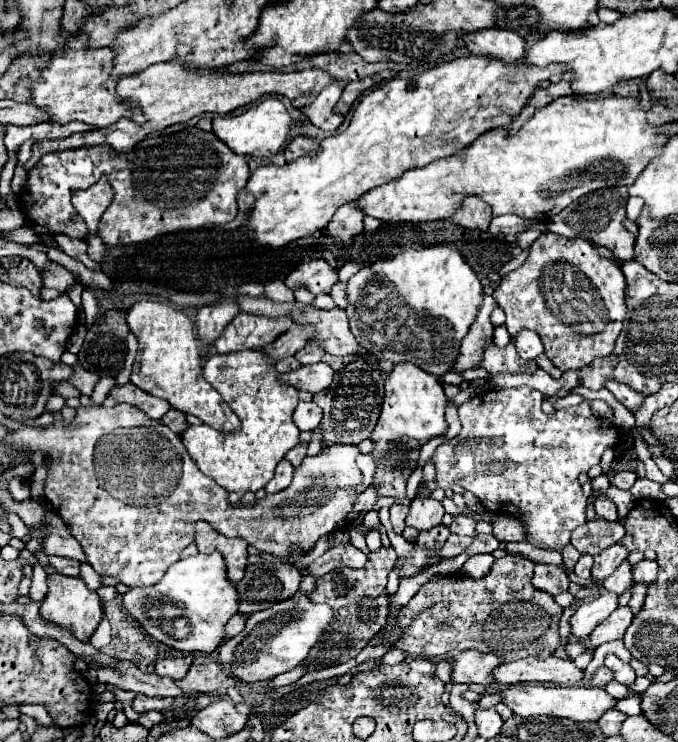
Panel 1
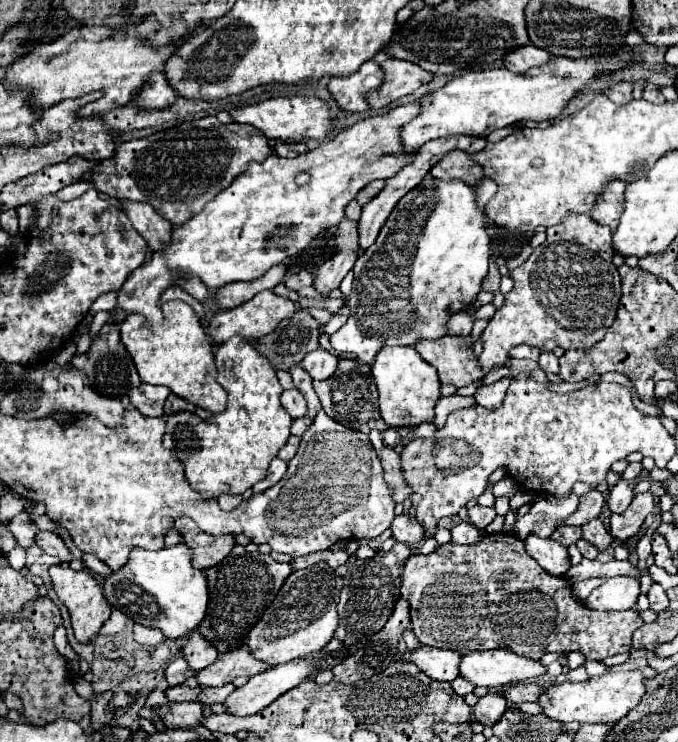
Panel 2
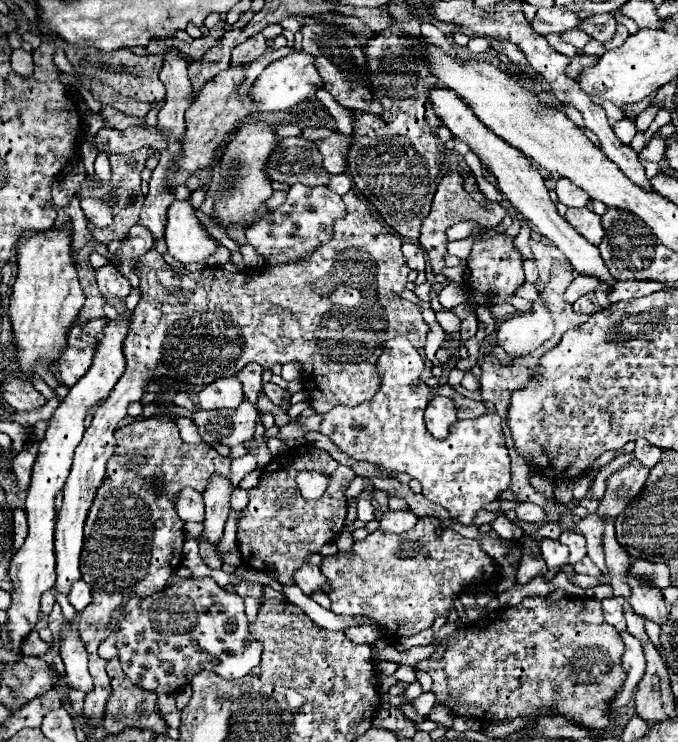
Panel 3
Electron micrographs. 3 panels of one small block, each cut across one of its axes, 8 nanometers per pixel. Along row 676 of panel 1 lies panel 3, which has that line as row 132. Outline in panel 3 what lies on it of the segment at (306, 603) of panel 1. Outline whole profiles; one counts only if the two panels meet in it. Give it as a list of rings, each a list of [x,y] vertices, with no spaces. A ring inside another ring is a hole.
[[[250,122],[244,124],[238,132],[232,132],[234,140],[226,144],[222,160],[214,166],[214,176],[210,180],[202,212],[216,218],[224,228],[230,226],[230,222],[244,222],[244,228],[256,222],[258,218],[264,218],[270,210],[262,208],[264,200],[272,196],[270,180],[266,178],[266,158],[272,154],[278,138],[274,134],[274,126],[266,126],[262,122]]]

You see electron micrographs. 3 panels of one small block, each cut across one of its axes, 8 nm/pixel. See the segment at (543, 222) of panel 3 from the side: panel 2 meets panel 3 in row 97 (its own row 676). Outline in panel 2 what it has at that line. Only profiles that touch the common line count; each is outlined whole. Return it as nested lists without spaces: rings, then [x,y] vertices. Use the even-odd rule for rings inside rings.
[[[420,646],[416,650],[406,650],[402,654],[404,662],[412,662],[418,668],[422,668],[424,674],[428,674],[434,680],[446,680],[452,682],[458,678],[458,660],[462,656],[454,650],[440,650],[430,646]]]

